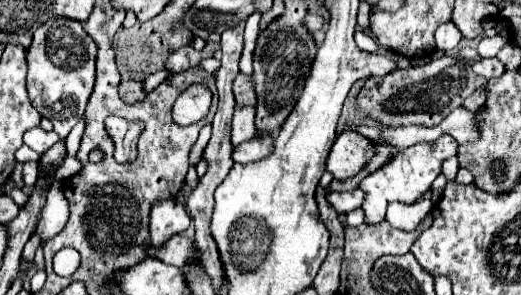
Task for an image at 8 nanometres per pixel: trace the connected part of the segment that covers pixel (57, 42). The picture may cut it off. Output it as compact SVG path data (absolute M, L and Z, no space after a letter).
M56 18L46 20L32 38L30 48L26 50L28 60L28 78L26 88L32 106L54 124L54 130L60 138L66 138L72 126L82 118L86 110L86 102L90 100L90 92L94 90L94 74L96 74L96 42L84 30L84 22L74 22L74 18Z

